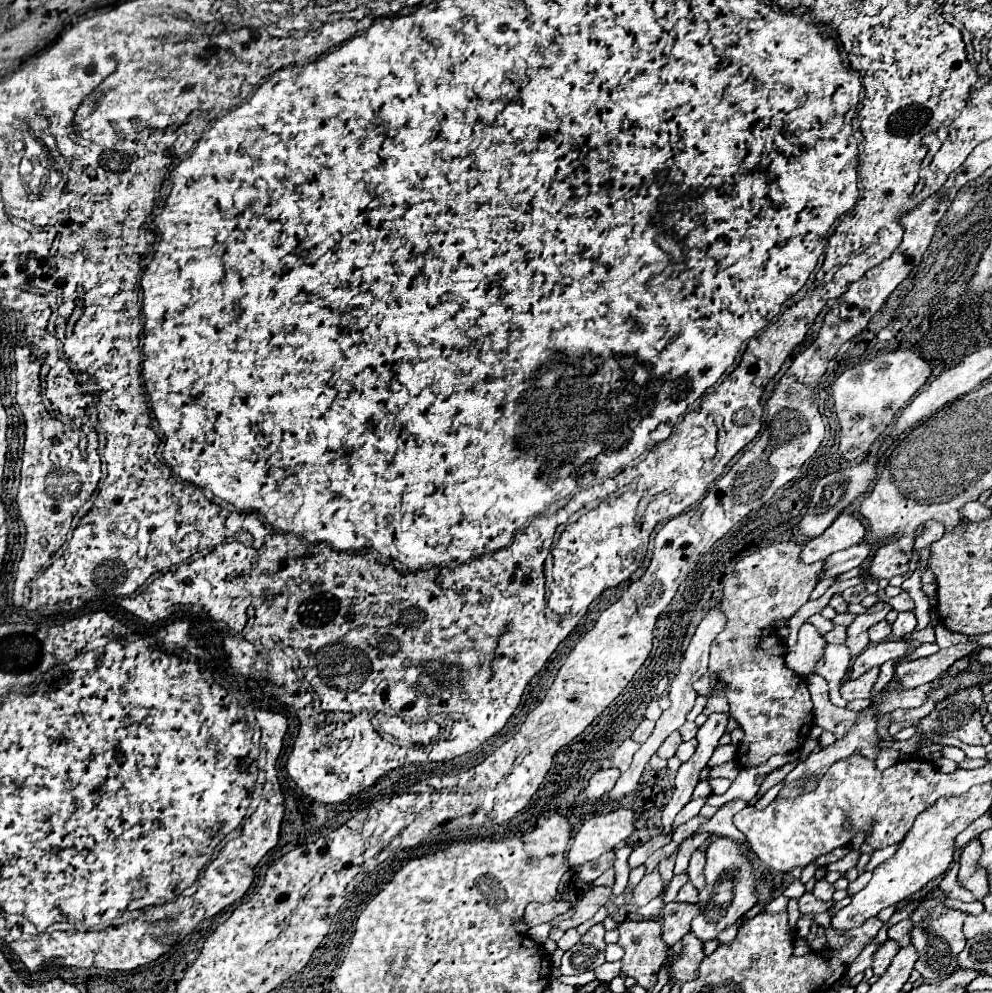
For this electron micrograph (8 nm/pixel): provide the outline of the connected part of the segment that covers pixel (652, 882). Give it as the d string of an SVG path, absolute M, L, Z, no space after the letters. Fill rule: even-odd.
M655 868L653 872L645 874L641 878L641 882L635 886L635 890L633 890L633 902L637 906L643 906L649 900L657 898L661 894L661 890L663 890L663 882L661 882L661 876L659 876L659 870Z

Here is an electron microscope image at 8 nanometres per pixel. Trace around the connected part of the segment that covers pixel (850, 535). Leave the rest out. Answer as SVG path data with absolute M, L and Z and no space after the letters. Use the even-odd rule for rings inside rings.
M839 514L837 520L817 538L809 540L799 558L805 564L817 562L817 560L825 560L829 554L845 550L857 542L861 542L865 536L865 526L853 516L853 514Z

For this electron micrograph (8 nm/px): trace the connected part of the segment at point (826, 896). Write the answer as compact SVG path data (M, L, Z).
M819 880L819 882L815 884L815 888L813 888L813 896L819 898L819 900L823 900L823 902L831 902L833 892L835 892L833 884L827 884L825 880Z

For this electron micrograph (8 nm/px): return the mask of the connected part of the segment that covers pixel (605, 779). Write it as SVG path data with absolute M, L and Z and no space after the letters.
M607 768L607 770L595 772L595 774L591 776L591 780L589 780L589 786L585 788L585 796L587 796L589 800L599 800L603 794L607 794L607 792L615 786L619 774L621 774L621 772L615 770L615 768Z

